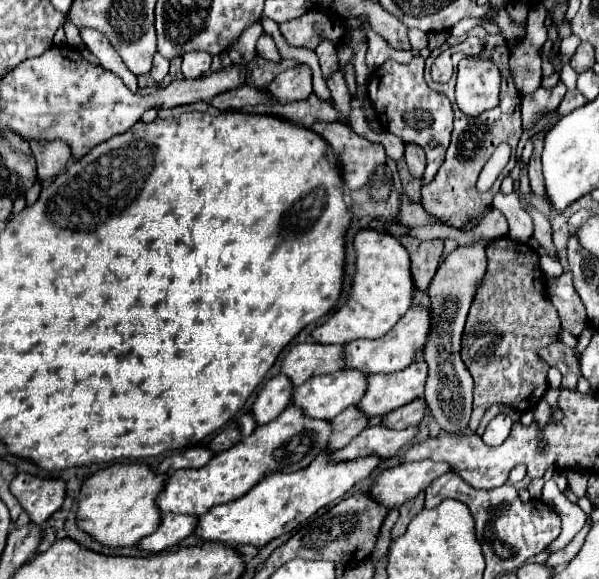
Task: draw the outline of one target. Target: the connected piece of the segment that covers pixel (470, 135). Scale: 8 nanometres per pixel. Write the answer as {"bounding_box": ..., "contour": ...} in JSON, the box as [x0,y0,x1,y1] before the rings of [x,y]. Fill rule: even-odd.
{"bounding_box":[420,36,522,229],"contour":[[[497,36],[497,43],[493,46],[493,52],[491,54],[483,54],[482,59],[490,59],[495,65],[498,65],[502,75],[502,87],[500,87],[500,103],[498,107],[494,107],[492,111],[484,111],[480,117],[466,117],[460,109],[458,109],[455,100],[455,85],[457,78],[457,67],[461,58],[464,57],[463,53],[455,53],[454,60],[454,74],[448,83],[434,83],[432,77],[430,77],[430,67],[434,63],[438,55],[438,49],[432,51],[432,55],[426,59],[426,83],[436,89],[436,91],[442,91],[452,104],[454,112],[454,131],[452,131],[452,143],[448,147],[448,153],[446,153],[446,159],[444,163],[440,165],[436,177],[422,187],[422,197],[420,197],[420,203],[424,207],[424,211],[430,215],[430,217],[436,217],[442,225],[448,225],[448,227],[456,227],[456,229],[464,229],[468,223],[476,221],[482,217],[482,213],[492,205],[492,197],[498,193],[500,189],[500,183],[502,179],[512,171],[514,163],[516,163],[516,147],[518,147],[518,141],[520,141],[520,135],[522,135],[522,119],[520,119],[520,93],[516,91],[514,83],[512,83],[512,77],[510,77],[509,71],[509,47],[507,41],[502,36]],[[500,143],[508,143],[510,149],[512,149],[512,157],[508,161],[508,165],[504,167],[504,171],[500,173],[500,177],[496,179],[496,183],[486,191],[486,193],[480,193],[476,189],[476,181],[478,181],[478,175],[482,171],[482,167],[486,165],[486,161],[490,159],[490,155],[494,153],[494,149],[500,145]]]}

